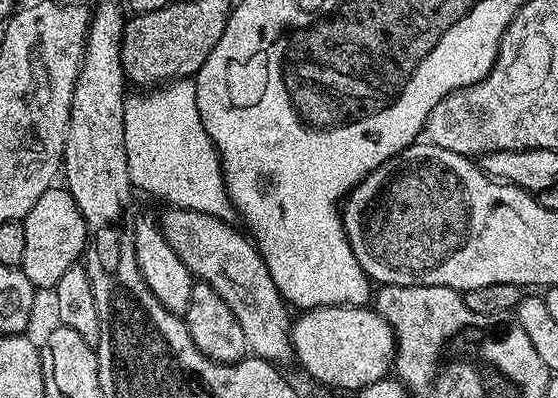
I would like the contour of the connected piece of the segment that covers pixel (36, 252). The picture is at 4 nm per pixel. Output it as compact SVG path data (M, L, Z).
M55 185L40 193L40 201L21 220L24 225L24 261L21 270L35 289L53 289L86 254L86 221L65 186Z

